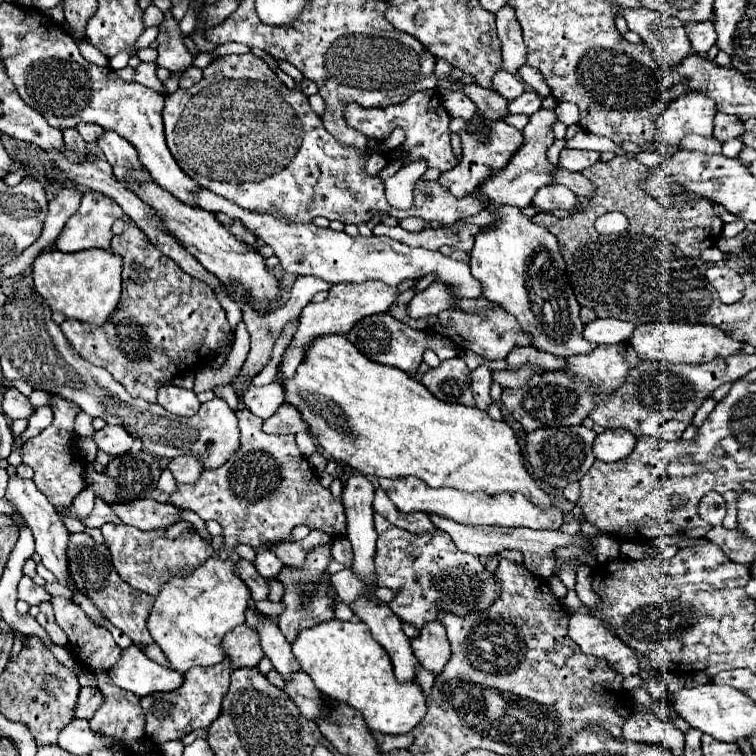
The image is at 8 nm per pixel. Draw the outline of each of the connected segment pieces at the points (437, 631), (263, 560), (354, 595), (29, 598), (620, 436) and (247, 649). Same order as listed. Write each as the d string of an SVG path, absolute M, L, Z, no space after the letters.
M439 621L425 625L419 637L411 641L411 647L415 657L419 657L419 663L433 675L443 673L443 667L451 659L451 643L447 641L447 633Z
M271 549L259 551L253 565L255 565L257 571L259 571L263 577L267 577L267 579L277 577L277 573L283 569L283 561L279 561L279 557L275 557L275 553L273 553Z
M349 567L331 575L331 583L335 585L339 599L347 605L353 605L353 601L359 599L359 595L363 595L363 591L365 591L365 585L355 579L355 573L351 573Z
M27 575L21 577L21 581L17 585L17 591L19 591L19 599L25 601L25 603L29 603L29 605L39 605L41 601L49 601L51 599L49 593L43 587L35 585L31 581L31 577L27 577Z
M607 429L595 437L593 453L599 461L615 463L619 459L625 459L633 451L635 443L637 439L627 429Z
M245 623L225 637L225 649L235 669L255 667L265 657L259 645L259 633L255 633L255 629Z

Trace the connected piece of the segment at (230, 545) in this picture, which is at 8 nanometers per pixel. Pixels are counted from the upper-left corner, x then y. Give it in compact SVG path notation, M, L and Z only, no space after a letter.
M239 409L237 419L241 449L237 449L219 469L207 469L199 481L177 483L177 491L171 493L169 503L191 509L203 521L213 519L223 527L225 545L219 551L221 559L229 559L237 545L259 549L281 543L299 523L309 529L331 533L333 537L343 537L347 533L343 505L319 483L311 465L299 453L295 435L263 433L263 419L249 413L249 409Z

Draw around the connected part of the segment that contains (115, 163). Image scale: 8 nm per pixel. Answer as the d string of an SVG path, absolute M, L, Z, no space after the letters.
M105 131L103 137L99 137L97 145L101 147L105 159L111 163L113 173L117 179L135 179L135 181L153 181L151 173L147 173L139 165L139 153L135 153L135 147L119 137L117 133Z

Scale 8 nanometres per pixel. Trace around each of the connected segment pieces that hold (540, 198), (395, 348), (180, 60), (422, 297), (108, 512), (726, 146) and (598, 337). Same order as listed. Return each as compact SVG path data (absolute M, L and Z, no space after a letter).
M563 185L543 187L533 197L533 205L541 211L555 211L555 209L573 211L577 203L579 203L577 195L569 187L563 187Z
M389 313L367 317L367 319L359 321L359 325L355 325L355 329L349 333L347 339L367 359L371 359L375 363L381 363L381 365L397 367L397 369L405 371L407 375L417 375L417 369L419 369L419 365L423 361L423 351L425 349L438 349L438 356L441 361L457 356L459 351L455 343L451 340L433 332L415 331L409 325L399 323L397 319L393 319Z
M165 13L165 19L159 29L161 33L157 37L157 65L169 71L185 71L187 67L191 67L195 55L183 45L183 33L179 31L179 23L173 19L171 13Z
M431 283L425 291L419 291L407 305L407 313L411 319L423 319L429 315L437 315L451 307L451 293L443 283Z
M95 499L95 507L91 511L91 515L85 519L85 527L101 527L105 523L115 523L115 525L123 525L123 521L119 521L119 517L115 515L115 511L111 509L111 505L107 505L103 499Z
M733 139L733 141L727 141L727 143L722 144L722 154L725 157L729 157L729 159L737 159L739 157L739 153L743 151L743 141L739 139Z
M595 319L585 325L583 337L596 344L617 344L631 339L635 325L630 321L619 319Z

